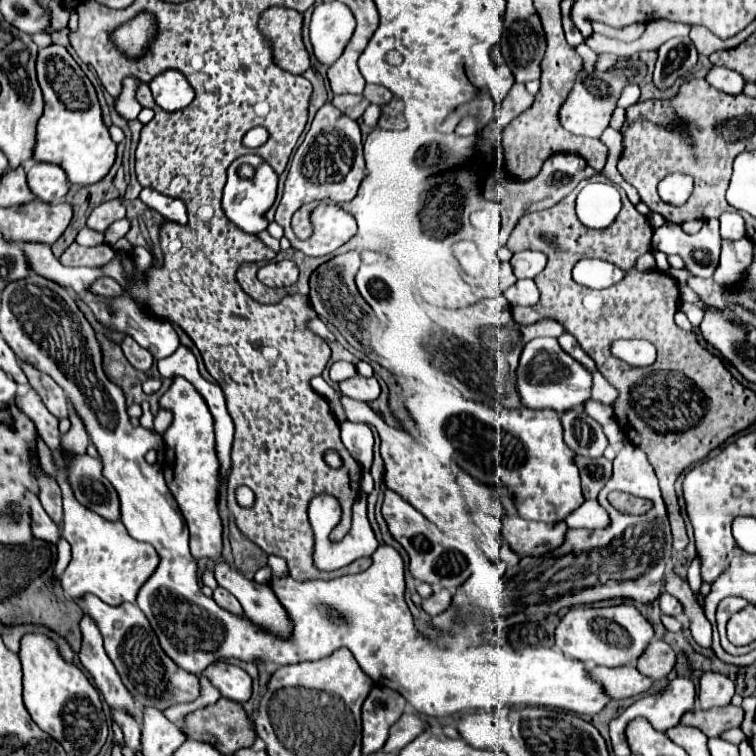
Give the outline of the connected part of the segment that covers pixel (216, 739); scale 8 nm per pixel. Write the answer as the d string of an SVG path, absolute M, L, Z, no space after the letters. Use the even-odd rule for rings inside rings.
M220 698L216 704L200 708L196 712L190 712L184 718L182 732L192 740L212 744L222 754L234 754L240 748L250 748L252 742L254 742L254 732L250 730L250 722L246 718L246 712L242 710L242 706L238 702L232 702L232 700L226 700L226 698Z

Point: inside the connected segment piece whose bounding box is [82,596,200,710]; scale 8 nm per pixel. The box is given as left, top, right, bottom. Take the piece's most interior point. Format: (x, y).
(152, 677)

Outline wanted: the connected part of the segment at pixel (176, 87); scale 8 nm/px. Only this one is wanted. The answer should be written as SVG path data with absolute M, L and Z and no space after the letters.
M166 70L150 82L154 100L164 110L180 110L194 98L194 90L178 70Z

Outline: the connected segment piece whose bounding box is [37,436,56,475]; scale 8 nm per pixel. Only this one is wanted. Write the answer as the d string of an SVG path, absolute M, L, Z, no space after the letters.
M40 436L37 440L37 446L40 466L47 474L52 475L56 472L56 467L54 465L51 450L48 448L48 446L46 446L46 444L42 440L42 438L40 438Z

